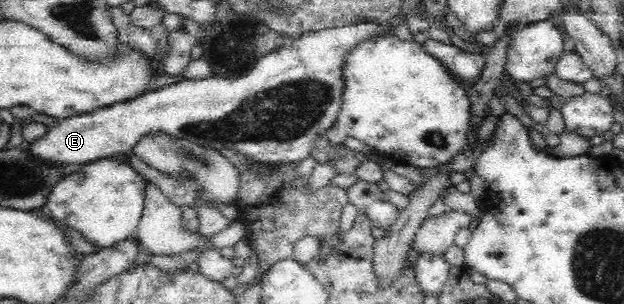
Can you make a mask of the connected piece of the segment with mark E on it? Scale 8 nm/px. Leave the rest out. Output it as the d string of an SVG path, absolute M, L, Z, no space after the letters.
M360 22L358 24L348 24L342 27L334 28L323 28L314 32L304 33L302 36L296 37L294 40L290 40L286 45L280 48L273 49L272 52L265 53L256 62L253 63L253 67L249 69L246 75L238 76L238 78L216 78L216 75L210 75L210 78L204 79L183 79L177 83L173 83L172 86L163 86L155 91L148 91L142 96L136 97L131 101L124 101L119 103L111 104L107 107L102 107L94 110L90 114L71 116L70 118L61 119L56 123L47 126L47 136L44 139L38 140L37 142L30 143L30 153L33 157L40 157L42 160L51 160L59 162L60 164L72 165L85 165L91 163L94 160L103 159L106 157L114 157L120 153L131 153L134 145L141 140L142 137L148 136L149 134L160 133L170 134L171 136L184 137L187 140L194 141L197 145L204 145L208 148L213 148L221 151L230 151L232 154L247 157L248 159L254 160L260 164L280 164L288 162L298 162L299 160L305 159L309 156L312 145L322 138L328 132L329 128L336 122L338 113L341 109L342 95L341 92L344 88L344 83L341 78L341 66L344 62L345 53L352 49L354 45L358 45L360 41L365 38L376 34L393 34L394 27L384 26L383 24L372 24Z

